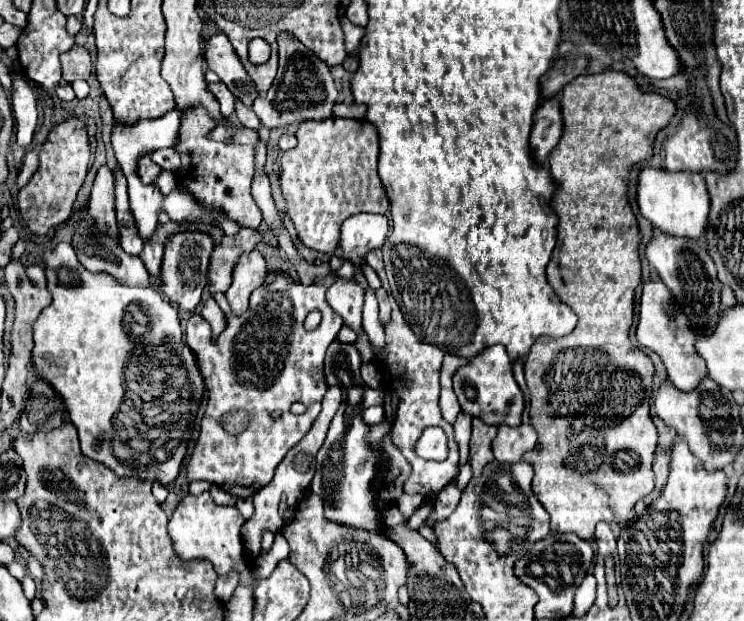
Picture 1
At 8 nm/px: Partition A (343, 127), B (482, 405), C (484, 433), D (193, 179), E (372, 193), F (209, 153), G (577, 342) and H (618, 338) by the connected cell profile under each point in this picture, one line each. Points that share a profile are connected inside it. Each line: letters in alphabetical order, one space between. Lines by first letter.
A E
B
C
D F
G H

